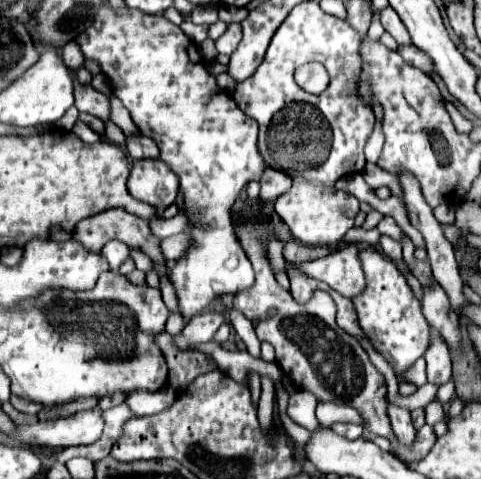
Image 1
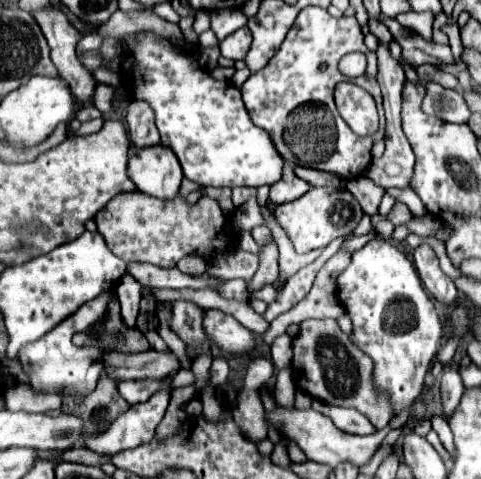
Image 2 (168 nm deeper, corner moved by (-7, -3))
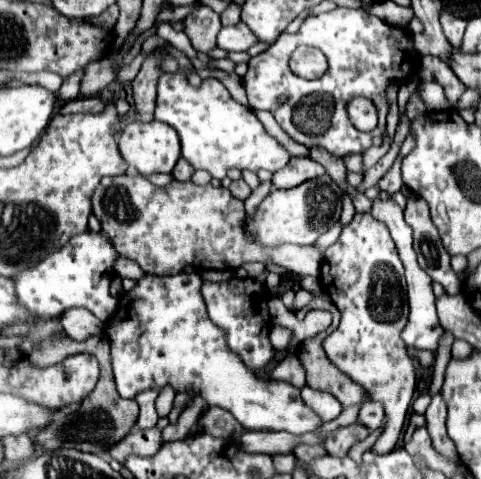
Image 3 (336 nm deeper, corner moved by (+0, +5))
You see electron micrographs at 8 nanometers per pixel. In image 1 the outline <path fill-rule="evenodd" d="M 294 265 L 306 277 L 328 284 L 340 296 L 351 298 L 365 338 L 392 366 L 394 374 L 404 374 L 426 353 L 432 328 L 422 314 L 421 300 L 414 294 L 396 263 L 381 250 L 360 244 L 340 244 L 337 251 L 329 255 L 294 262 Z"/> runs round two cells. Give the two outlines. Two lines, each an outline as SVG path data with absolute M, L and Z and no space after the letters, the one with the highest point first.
M340 244L337 251L314 260L294 262L306 277L317 279L346 298L364 291L365 278L359 254L360 244Z
M369 246L361 248L359 259L364 271L364 291L351 298L358 324L365 338L392 366L394 374L404 374L426 353L431 342L431 325L422 314L421 300L392 259L381 250Z

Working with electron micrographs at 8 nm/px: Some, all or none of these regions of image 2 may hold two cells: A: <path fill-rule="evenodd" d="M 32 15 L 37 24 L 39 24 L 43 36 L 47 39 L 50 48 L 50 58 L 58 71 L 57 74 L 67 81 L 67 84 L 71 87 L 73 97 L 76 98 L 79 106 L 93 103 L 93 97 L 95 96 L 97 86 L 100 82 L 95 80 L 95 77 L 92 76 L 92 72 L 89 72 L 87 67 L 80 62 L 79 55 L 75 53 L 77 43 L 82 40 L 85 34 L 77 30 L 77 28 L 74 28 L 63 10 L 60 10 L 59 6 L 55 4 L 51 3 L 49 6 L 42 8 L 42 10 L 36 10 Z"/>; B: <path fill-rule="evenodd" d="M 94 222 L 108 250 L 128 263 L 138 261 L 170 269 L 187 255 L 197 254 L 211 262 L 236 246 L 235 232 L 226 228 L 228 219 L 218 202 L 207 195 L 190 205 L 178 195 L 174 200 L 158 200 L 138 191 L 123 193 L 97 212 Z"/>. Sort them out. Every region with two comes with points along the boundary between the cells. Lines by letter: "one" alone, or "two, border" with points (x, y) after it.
A: one
B: one

